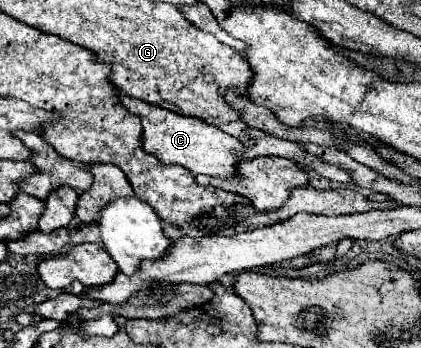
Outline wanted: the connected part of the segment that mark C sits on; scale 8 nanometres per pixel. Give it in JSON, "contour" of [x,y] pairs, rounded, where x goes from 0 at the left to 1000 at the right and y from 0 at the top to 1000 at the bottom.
{"contour":[[[273,259],[273,270],[283,276],[283,293],[297,305],[302,322],[335,339],[340,425],[354,443],[363,443],[368,454],[378,454],[387,471],[425,471],[425,477],[444,483],[454,500],[525,506],[525,511],[539,511],[539,517],[553,506],[553,489],[568,471],[568,448],[558,443],[558,431],[568,431],[577,420],[563,397],[534,385],[515,362],[492,356],[487,345],[416,328],[406,316],[306,282],[306,276],[297,276],[278,259]]]}

